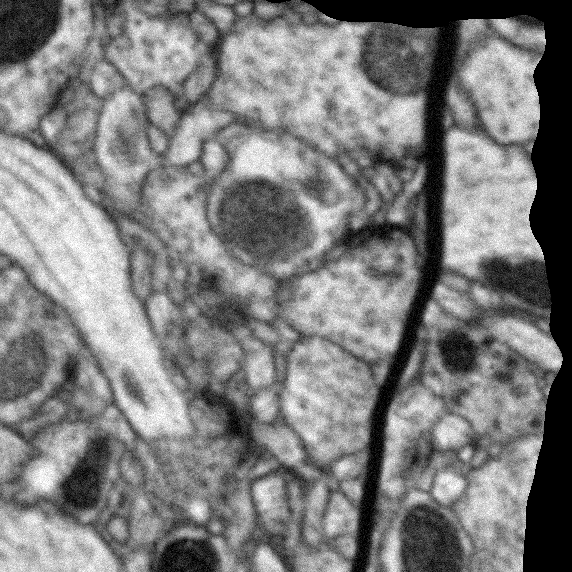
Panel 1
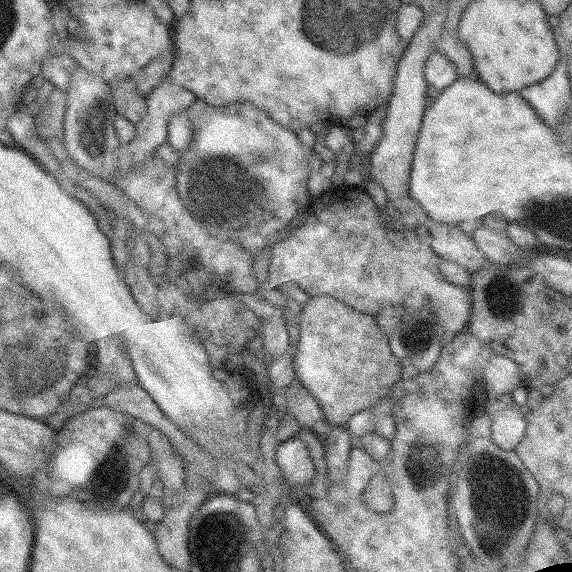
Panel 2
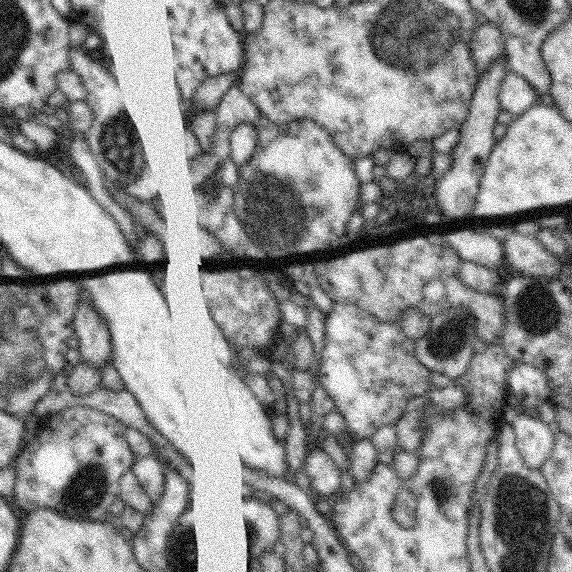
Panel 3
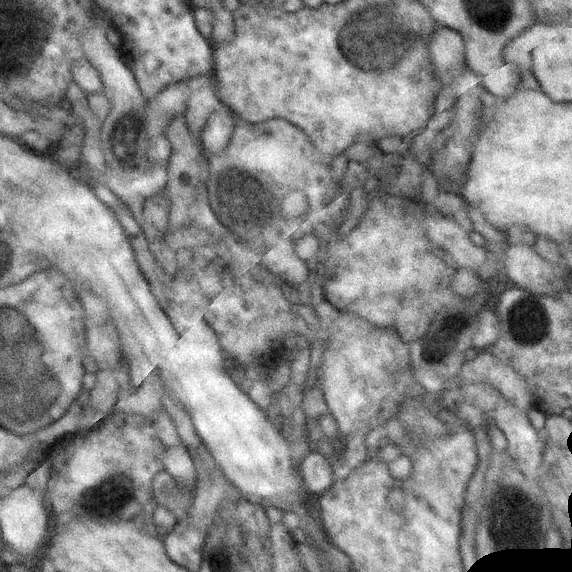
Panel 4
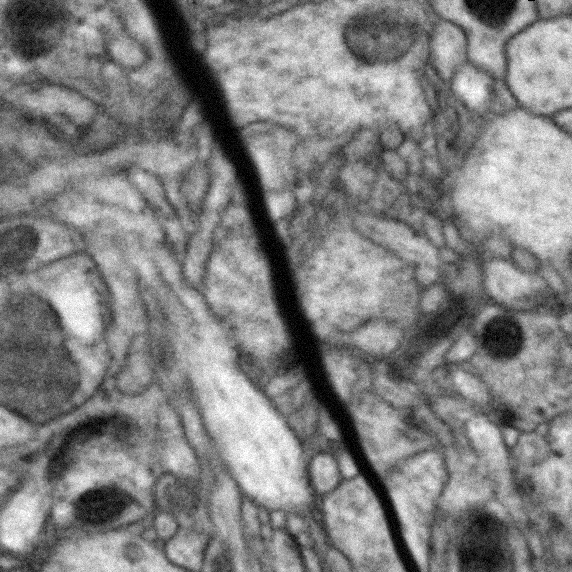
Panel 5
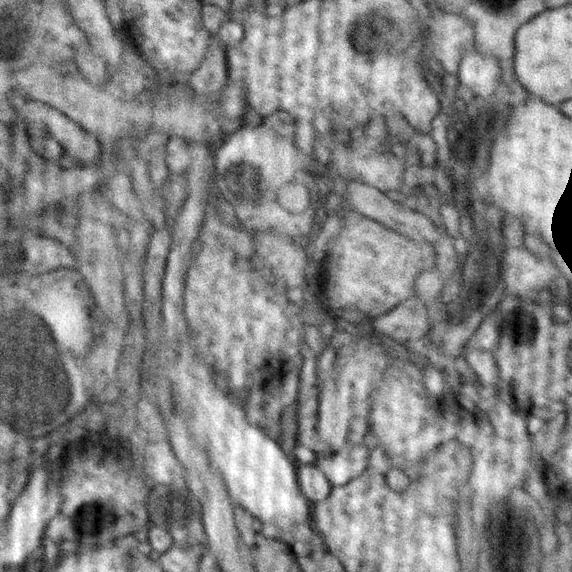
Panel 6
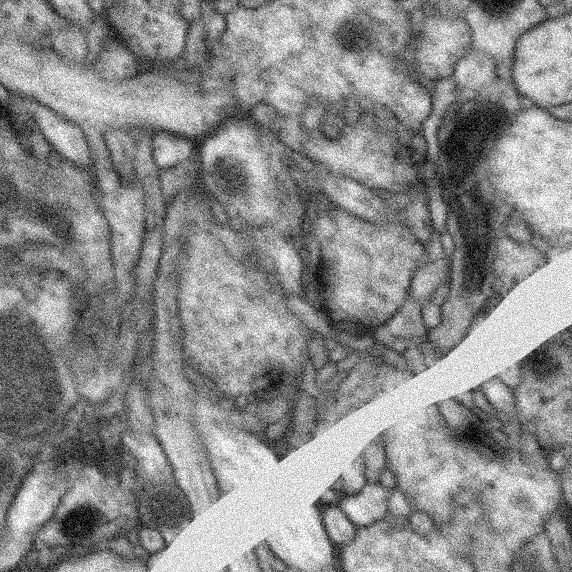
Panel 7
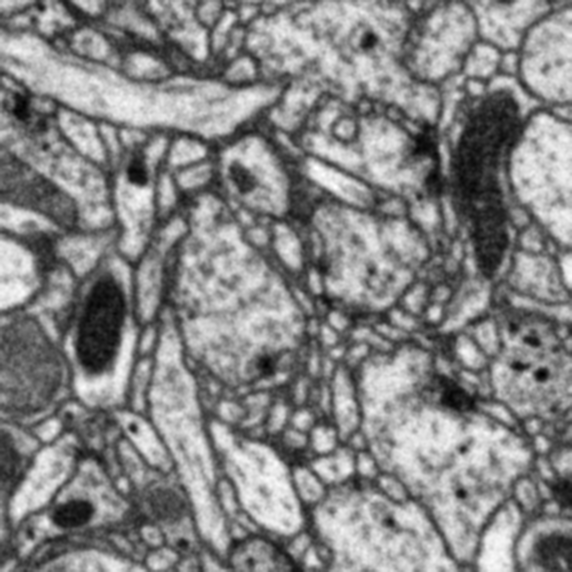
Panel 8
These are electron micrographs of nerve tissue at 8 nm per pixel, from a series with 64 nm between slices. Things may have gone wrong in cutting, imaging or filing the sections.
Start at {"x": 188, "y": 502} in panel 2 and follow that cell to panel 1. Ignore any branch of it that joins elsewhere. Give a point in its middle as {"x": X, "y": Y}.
{"x": 138, "y": 566}

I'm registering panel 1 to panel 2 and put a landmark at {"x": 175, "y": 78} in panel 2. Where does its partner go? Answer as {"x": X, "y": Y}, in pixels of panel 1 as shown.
{"x": 214, "y": 96}

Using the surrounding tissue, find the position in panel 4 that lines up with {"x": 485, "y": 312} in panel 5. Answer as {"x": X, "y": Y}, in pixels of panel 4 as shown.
{"x": 510, "y": 297}

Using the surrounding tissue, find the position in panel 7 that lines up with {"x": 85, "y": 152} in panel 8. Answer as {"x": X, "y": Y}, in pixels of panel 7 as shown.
{"x": 72, "y": 156}

